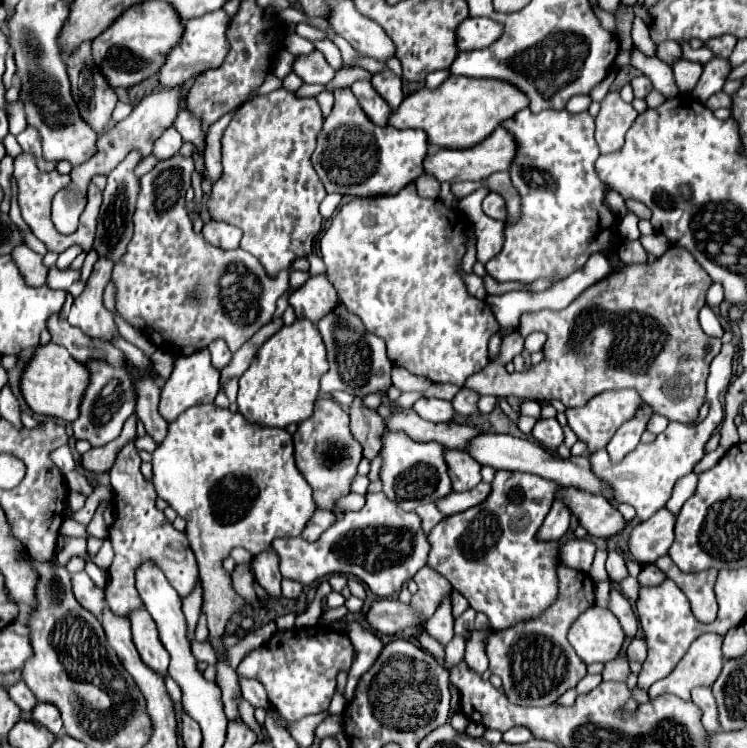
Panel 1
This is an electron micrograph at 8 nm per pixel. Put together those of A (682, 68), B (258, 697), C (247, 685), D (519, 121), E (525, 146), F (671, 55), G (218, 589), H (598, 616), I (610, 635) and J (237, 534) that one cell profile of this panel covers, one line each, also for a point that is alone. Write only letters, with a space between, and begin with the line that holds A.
A
B C
D E
F
G J
H I

